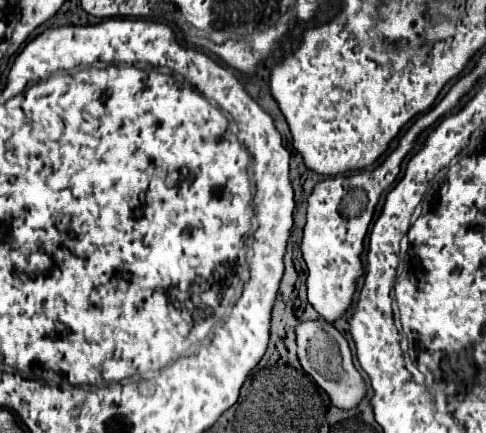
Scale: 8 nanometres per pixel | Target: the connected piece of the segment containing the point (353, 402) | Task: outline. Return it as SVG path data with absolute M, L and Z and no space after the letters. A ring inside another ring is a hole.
M305 321L297 327L297 355L303 369L315 379L315 383L329 395L331 403L339 409L355 409L367 395L363 377L353 365L353 355L347 339L327 321Z

